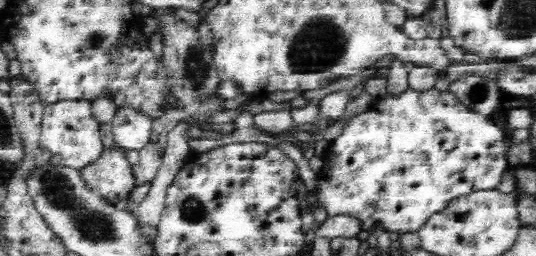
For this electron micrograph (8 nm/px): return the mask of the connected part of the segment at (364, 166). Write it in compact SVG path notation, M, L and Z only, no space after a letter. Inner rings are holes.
M408 87L404 89L400 95L387 95L383 98L376 98L373 104L366 112L360 113L357 116L352 116L352 119L342 127L340 135L336 136L330 144L322 146L320 152L323 158L322 168L315 173L314 191L308 191L304 195L304 199L300 195L296 195L296 200L299 203L306 203L308 211L314 213L314 209L323 209L325 217L332 219L338 215L345 215L350 219L355 219L359 225L360 235L367 237L372 235L372 231L386 231L390 235L404 235L404 233L416 233L420 227L424 227L424 223L436 213L444 211L446 207L457 198L462 198L466 195L475 192L486 192L496 190L498 184L502 181L502 175L506 171L512 171L512 168L506 159L506 153L511 146L509 140L509 133L506 130L500 129L491 118L482 116L480 113L472 112L470 108L466 107L460 100L456 98L449 90L438 91L438 89L428 89L428 91L415 91Z

